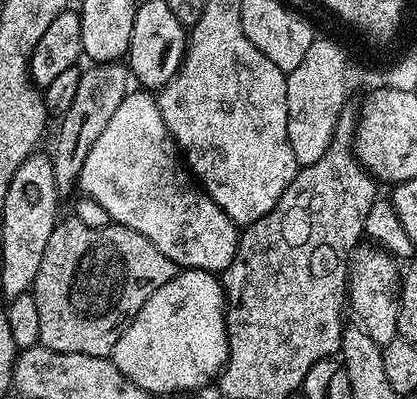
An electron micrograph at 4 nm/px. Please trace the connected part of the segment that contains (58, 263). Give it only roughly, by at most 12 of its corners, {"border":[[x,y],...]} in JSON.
{"border":[[62,219],[31,289],[41,344],[108,357],[177,264]]}

